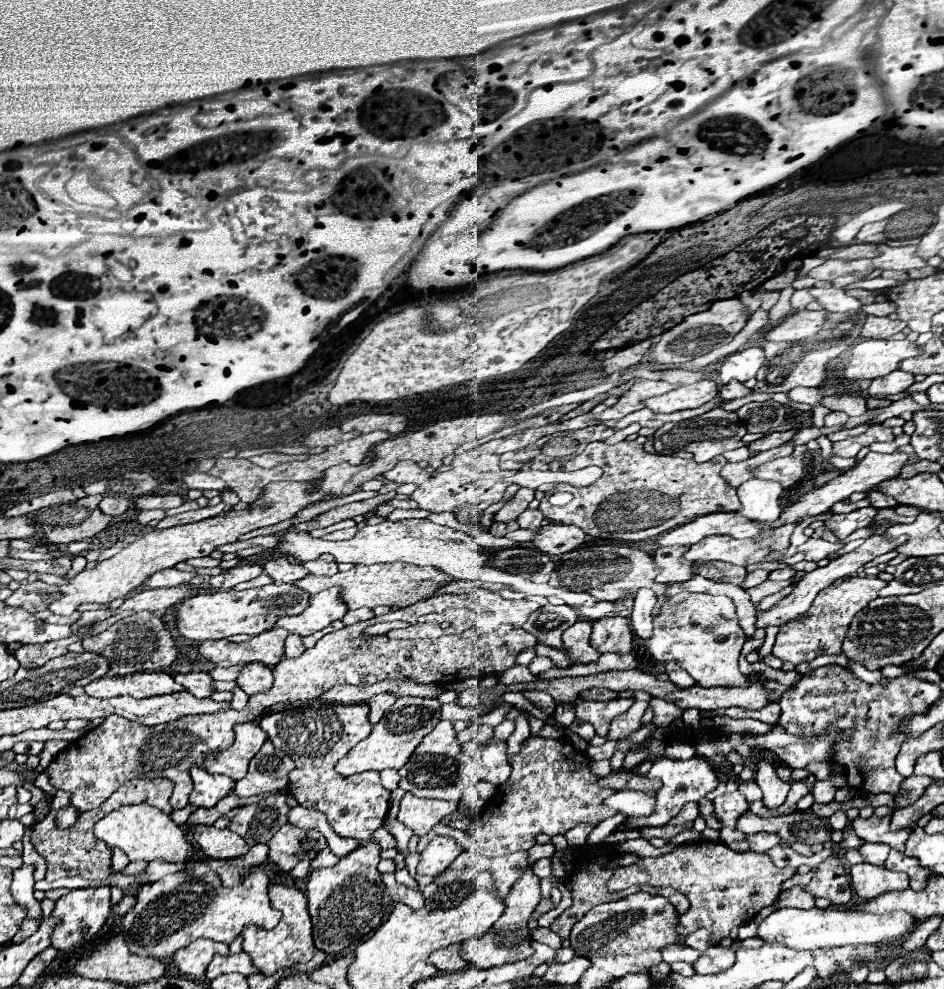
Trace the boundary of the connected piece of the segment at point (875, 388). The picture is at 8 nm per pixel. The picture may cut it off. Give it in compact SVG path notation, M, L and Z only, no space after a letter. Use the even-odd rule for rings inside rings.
M893 371L891 375L873 379L871 387L867 391L869 391L869 395L895 395L895 393L905 391L913 383L915 383L915 375L913 373Z

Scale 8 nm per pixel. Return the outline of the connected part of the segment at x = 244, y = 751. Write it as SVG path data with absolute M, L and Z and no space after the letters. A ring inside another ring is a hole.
M257 723L237 725L235 743L229 749L217 753L213 761L205 761L203 767L209 773L223 773L233 781L239 781L247 773L249 761L255 757L255 753L261 749L265 741L267 741L267 735Z

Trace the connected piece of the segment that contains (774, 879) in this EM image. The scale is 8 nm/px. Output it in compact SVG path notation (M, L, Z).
M693 841L675 847L671 853L661 857L639 859L631 867L617 867L609 879L609 891L631 885L663 885L681 891L691 907L683 915L683 929L677 929L681 937L705 927L709 931L709 945L719 945L729 937L733 927L749 923L763 907L769 907L781 893L781 885L791 879L797 869L779 869L773 865L769 855L755 851L737 853L723 845L723 841Z

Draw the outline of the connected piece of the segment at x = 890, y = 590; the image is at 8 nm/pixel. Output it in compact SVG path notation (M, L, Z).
M889 581L881 591L879 597L889 597L889 595L907 595L907 593L917 593L921 591L921 587L911 587L911 585L903 585L899 581Z

